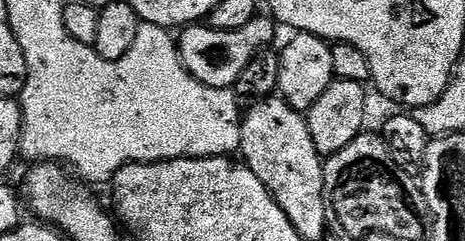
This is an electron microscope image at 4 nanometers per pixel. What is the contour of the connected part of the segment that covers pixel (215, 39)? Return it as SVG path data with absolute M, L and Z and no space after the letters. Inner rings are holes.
M258 17L252 19L243 29L234 31L216 31L207 25L189 25L182 35L177 39L177 51L181 54L183 65L187 73L195 81L199 81L208 87L215 89L236 88L239 76L243 69L247 69L251 57L255 57L260 51L266 50L273 39L273 27L275 23L272 18Z

